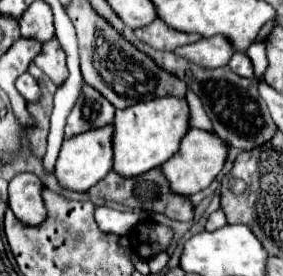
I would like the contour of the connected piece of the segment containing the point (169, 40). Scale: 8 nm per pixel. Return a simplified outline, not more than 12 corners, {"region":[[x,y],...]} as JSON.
{"region":[[157,19],[135,31],[137,37],[161,51],[201,39]]}

